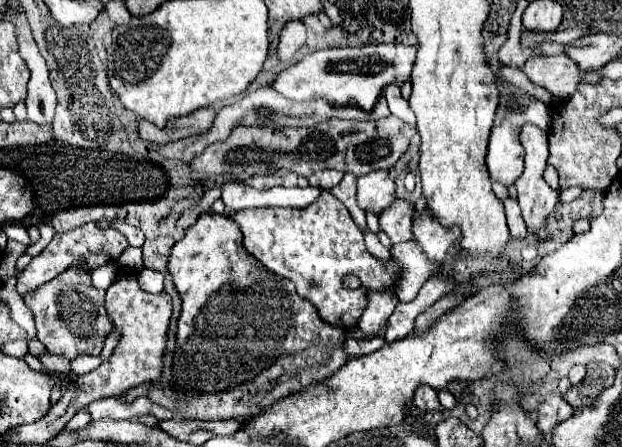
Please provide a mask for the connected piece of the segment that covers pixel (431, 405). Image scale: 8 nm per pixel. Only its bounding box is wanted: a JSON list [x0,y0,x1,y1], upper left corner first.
[414,386,444,412]

